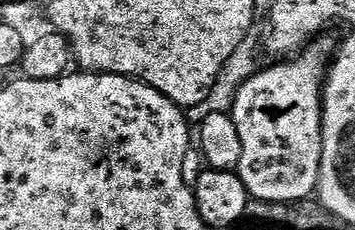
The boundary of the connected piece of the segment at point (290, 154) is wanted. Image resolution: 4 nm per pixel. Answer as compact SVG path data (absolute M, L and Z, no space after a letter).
M329 35L314 39L300 53L273 63L270 69L262 68L235 95L231 114L235 127L239 127L239 140L243 143L243 159L235 171L243 187L247 187L254 201L304 201L317 191L319 169L323 159L323 127L321 126L321 98L325 78L335 53L335 41Z

